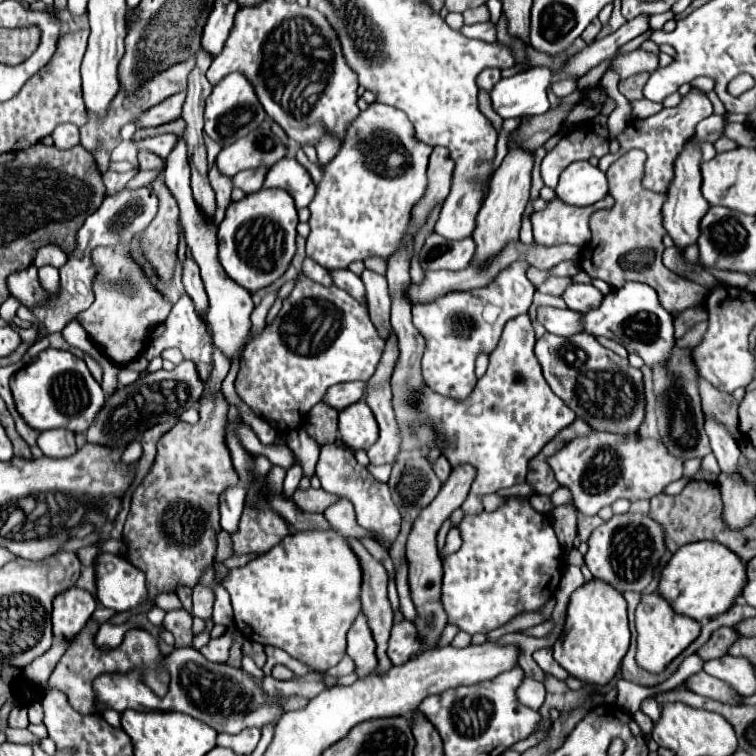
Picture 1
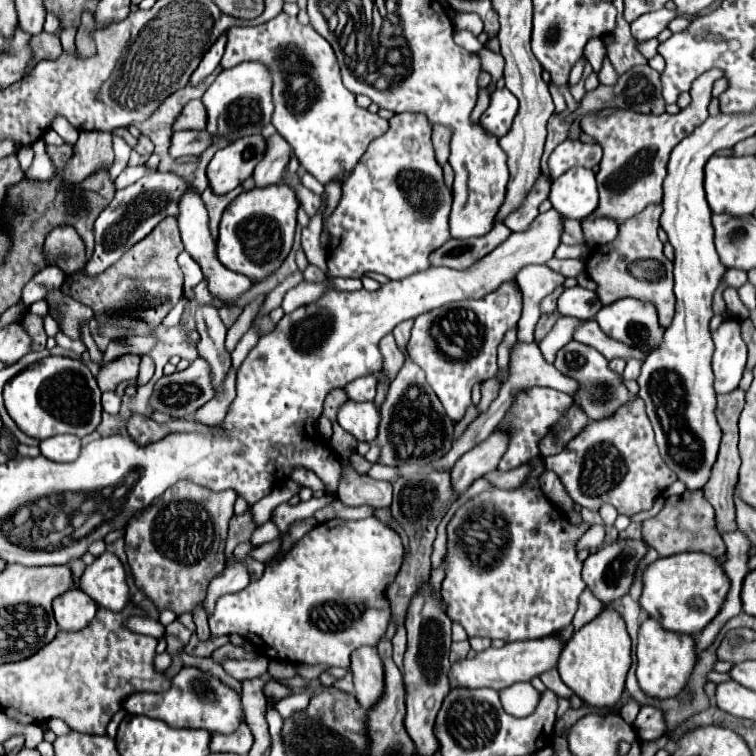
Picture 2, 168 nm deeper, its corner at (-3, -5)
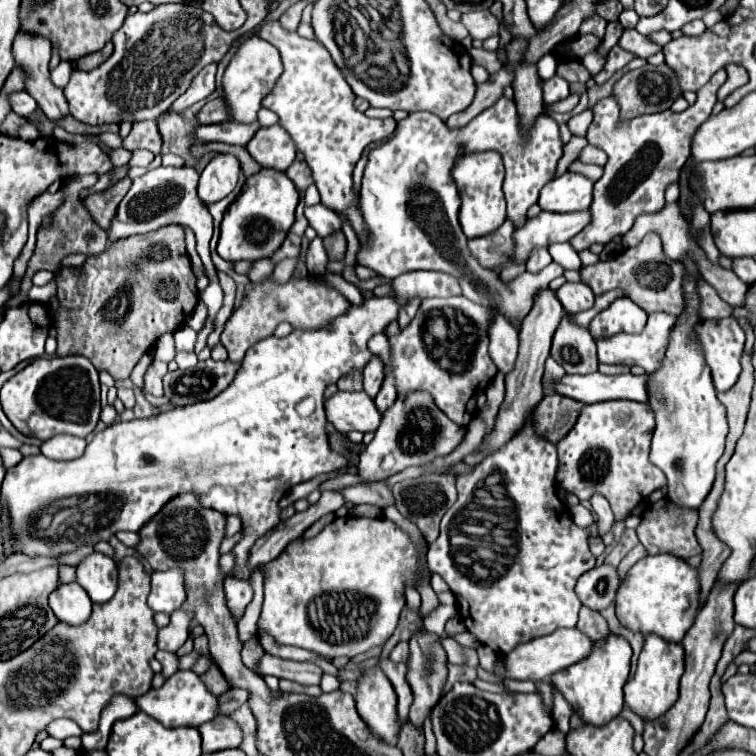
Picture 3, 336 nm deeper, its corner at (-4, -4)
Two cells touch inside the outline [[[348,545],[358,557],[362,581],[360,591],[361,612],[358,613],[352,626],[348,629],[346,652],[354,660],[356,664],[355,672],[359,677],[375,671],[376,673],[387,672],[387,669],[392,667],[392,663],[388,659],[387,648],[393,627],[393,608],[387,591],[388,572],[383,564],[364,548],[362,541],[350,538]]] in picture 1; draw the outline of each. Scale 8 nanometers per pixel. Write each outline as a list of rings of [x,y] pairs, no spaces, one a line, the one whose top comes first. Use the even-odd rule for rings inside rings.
[[[350,538],[348,540],[348,545],[352,548],[356,557],[358,557],[361,568],[361,611],[366,614],[369,628],[372,630],[372,635],[376,641],[375,653],[377,656],[377,668],[375,671],[376,673],[387,672],[387,669],[392,667],[392,663],[390,659],[388,659],[387,648],[393,627],[393,608],[388,598],[387,591],[387,583],[389,581],[388,572],[386,568],[384,568],[383,564],[376,560],[376,558],[374,558],[366,548],[364,548],[362,541],[357,540],[356,538]]]
[[[363,611],[358,613],[347,633],[347,654],[356,664],[357,676],[375,672],[377,668],[376,641]]]

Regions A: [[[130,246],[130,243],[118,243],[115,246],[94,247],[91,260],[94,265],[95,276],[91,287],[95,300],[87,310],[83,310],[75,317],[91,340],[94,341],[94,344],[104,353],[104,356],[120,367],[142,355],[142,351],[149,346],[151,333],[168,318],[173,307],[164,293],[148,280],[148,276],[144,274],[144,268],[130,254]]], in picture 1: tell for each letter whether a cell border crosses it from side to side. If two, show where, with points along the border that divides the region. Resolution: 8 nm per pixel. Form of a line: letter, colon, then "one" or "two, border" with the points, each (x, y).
A: one

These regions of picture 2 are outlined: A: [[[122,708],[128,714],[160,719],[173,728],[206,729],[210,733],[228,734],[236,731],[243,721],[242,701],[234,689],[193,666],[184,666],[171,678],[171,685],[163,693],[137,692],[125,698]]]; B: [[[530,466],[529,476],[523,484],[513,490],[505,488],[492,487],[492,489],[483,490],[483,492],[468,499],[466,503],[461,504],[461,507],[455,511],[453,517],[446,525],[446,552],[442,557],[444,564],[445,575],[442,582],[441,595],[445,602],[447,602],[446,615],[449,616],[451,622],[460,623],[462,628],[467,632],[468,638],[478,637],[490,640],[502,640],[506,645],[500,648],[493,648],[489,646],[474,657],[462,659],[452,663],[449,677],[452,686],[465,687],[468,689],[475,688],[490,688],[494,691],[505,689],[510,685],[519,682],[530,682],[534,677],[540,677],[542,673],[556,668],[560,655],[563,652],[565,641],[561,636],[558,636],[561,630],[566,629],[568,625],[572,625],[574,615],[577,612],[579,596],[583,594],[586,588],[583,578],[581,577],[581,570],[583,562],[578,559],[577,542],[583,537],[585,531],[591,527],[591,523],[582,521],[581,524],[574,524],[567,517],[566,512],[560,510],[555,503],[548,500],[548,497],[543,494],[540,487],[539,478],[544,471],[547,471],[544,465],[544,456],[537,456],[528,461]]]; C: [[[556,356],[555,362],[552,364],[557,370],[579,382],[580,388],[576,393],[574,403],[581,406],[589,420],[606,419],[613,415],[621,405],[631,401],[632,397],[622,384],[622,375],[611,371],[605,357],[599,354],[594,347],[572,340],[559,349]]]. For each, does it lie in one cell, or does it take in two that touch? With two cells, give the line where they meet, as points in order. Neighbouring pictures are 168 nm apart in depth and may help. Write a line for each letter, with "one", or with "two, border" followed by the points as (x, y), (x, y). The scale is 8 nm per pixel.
A: one
B: two, border (557, 634), (546, 634), (538, 638), (512, 640), (505, 643)
C: one

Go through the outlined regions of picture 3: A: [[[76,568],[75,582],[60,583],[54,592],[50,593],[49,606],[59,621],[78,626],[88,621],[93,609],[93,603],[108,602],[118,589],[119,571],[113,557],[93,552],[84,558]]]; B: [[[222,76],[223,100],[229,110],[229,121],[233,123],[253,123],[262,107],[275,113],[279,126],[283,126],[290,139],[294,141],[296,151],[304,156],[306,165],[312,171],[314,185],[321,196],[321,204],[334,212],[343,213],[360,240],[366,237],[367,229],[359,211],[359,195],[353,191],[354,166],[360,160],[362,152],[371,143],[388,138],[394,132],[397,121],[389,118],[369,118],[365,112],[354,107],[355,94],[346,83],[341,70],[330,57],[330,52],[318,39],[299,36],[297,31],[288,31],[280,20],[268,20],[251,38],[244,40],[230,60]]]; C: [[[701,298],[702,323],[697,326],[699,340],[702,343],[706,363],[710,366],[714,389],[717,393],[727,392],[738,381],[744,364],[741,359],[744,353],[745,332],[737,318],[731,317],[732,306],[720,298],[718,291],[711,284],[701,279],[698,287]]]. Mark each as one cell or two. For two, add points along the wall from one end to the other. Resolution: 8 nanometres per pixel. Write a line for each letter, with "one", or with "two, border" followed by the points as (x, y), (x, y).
A: two, border (75, 580), (85, 591), (92, 603)
B: two, border (255, 34), (277, 50), (282, 64), (281, 74), (262, 101), (263, 106)
C: two, border (730, 317), (716, 319), (703, 320)

